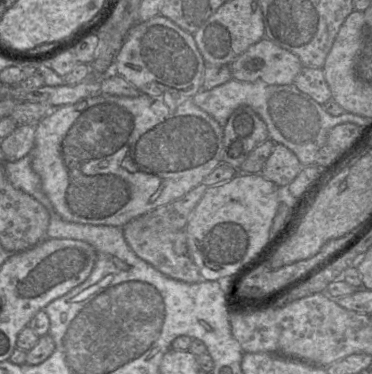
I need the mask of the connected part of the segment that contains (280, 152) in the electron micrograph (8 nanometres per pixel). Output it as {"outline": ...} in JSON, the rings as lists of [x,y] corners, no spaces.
{"outline":[[[276,143],[260,174],[278,186],[288,186],[302,167],[299,159],[290,149]]]}

